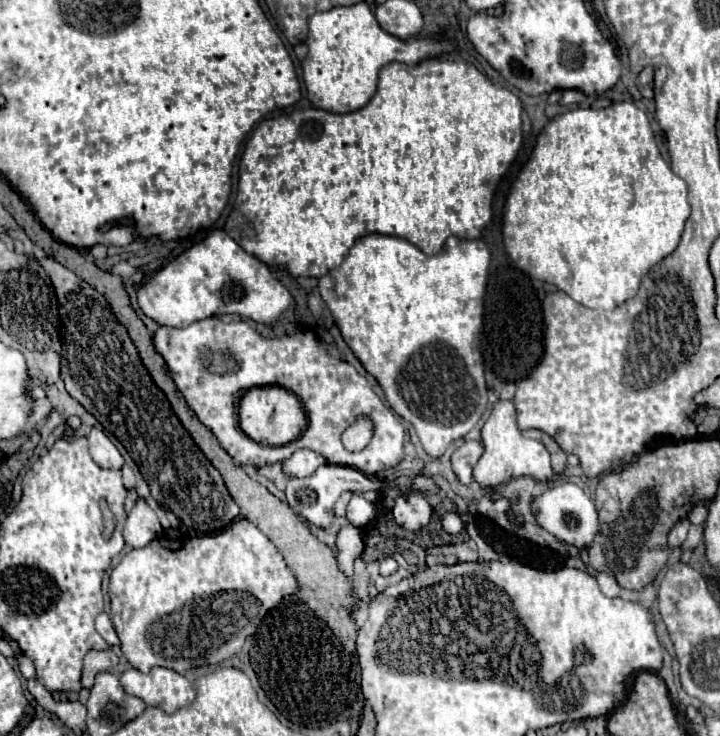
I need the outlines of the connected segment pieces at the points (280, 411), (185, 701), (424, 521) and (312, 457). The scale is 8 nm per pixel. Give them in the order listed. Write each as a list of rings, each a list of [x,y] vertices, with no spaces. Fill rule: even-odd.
[[[266,385],[266,387],[252,387],[242,393],[238,401],[238,421],[240,429],[254,441],[262,445],[286,445],[300,437],[306,425],[306,413],[298,401],[298,397],[282,387]]]
[[[156,667],[150,673],[128,669],[120,675],[120,683],[126,693],[140,697],[146,705],[160,707],[166,713],[190,705],[196,697],[192,681],[166,667]]]
[[[408,493],[396,499],[392,507],[392,515],[394,515],[394,521],[404,529],[416,531],[428,525],[432,507],[428,505],[428,499],[422,493]]]
[[[298,449],[288,459],[282,461],[282,471],[288,477],[308,477],[324,463],[326,459],[320,453],[310,451],[310,449]]]

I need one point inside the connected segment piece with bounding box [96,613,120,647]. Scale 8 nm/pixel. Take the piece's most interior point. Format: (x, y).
(104, 626)

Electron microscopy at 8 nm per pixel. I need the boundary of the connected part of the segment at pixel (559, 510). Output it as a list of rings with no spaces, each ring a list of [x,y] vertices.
[[[560,483],[550,489],[546,489],[540,497],[536,497],[530,503],[530,509],[542,529],[552,533],[564,543],[570,543],[574,547],[588,547],[598,533],[598,513],[594,509],[594,503],[590,497],[574,483]]]

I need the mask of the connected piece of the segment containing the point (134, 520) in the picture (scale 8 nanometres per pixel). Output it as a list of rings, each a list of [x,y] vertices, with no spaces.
[[[138,499],[136,507],[128,513],[124,525],[124,541],[134,549],[146,547],[150,541],[162,537],[164,529],[156,517],[156,513],[148,507],[144,499]]]

